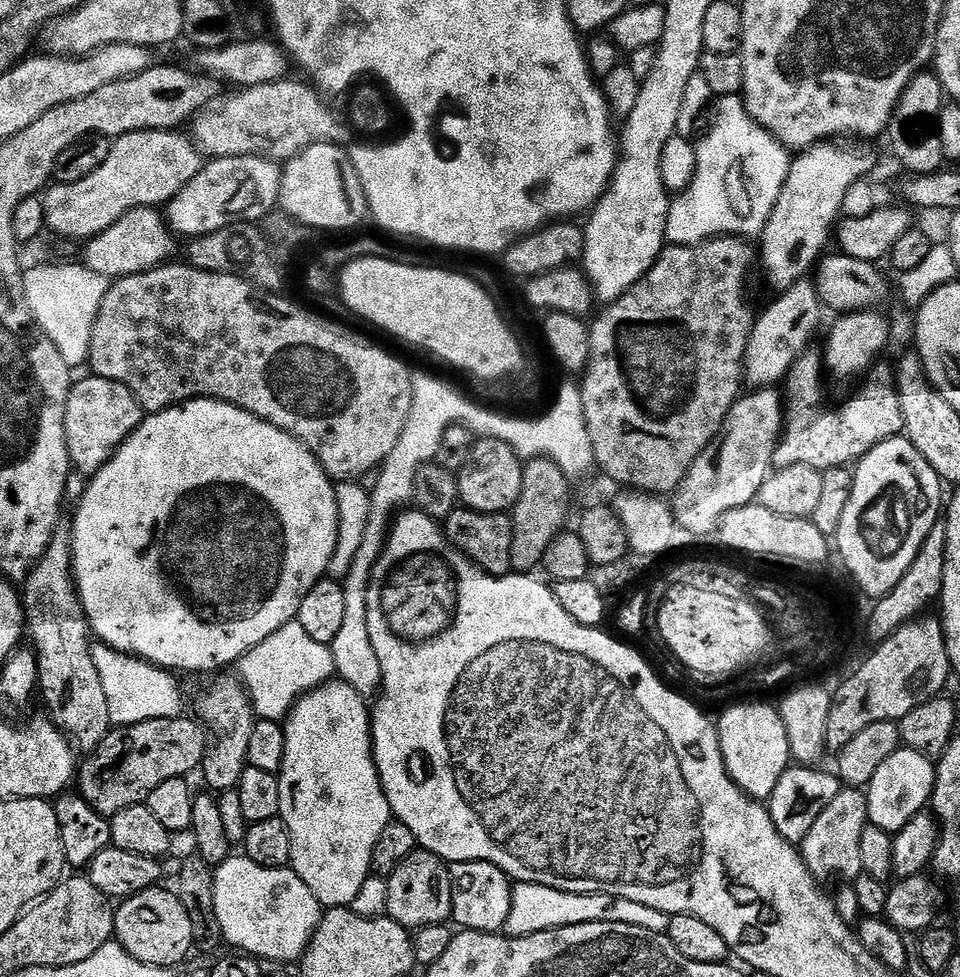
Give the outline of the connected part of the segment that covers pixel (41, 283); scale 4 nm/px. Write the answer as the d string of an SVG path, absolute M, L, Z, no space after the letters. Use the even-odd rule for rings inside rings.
M83 263L76 264L40 264L37 268L28 268L24 273L24 293L32 316L38 326L58 346L58 354L68 367L76 370L79 364L88 364L90 340L98 318L98 310L108 293L110 281L107 276L94 274Z

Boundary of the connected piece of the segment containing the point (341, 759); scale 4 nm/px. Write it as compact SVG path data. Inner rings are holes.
M333 678L321 688L315 688L313 692L308 692L301 696L299 702L293 706L283 721L284 733L286 734L286 754L279 770L280 778L280 819L286 822L286 830L290 830L290 842L292 843L292 871L310 886L314 898L318 898L321 909L347 908L355 905L355 900L359 898L360 891L364 888L368 876L372 872L372 855L374 854L374 842L378 842L378 834L386 830L388 821L393 819L392 807L388 804L388 799L384 793L384 787L380 781L380 775L376 769L376 759L372 753L372 718L370 715L370 704L365 697L354 690L354 686L345 684L339 678Z

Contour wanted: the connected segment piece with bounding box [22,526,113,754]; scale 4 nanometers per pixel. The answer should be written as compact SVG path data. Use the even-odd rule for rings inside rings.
M57 527L48 549L27 580L23 581L22 603L26 632L30 640L32 636L30 644L36 653L36 662L40 665L38 688L42 696L44 692L44 704L49 712L47 715L81 753L84 751L84 754L91 754L108 737L113 722L110 718L110 706L106 706L106 690L102 690L102 678L98 678L98 666L94 666L92 661L94 644L90 639L88 619L85 618L84 607L76 595L76 581L72 578L72 537L67 527Z

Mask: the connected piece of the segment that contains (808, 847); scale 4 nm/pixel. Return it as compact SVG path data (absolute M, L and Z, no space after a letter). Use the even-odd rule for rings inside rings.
M843 787L800 843L801 856L812 876L822 882L836 877L854 882L863 875L861 840L869 822L867 793L861 789Z

